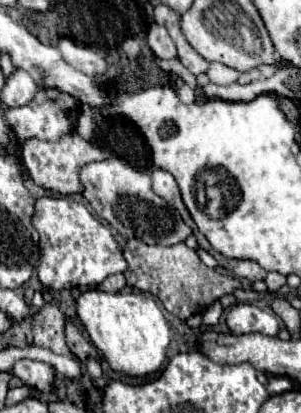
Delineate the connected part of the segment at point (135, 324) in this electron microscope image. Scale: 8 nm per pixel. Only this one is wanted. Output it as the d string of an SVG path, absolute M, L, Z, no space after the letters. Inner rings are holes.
M87 289L77 297L75 303L81 323L85 325L93 345L109 361L111 369L131 377L141 377L157 371L165 363L171 329L151 295L143 291L107 293L99 289Z

